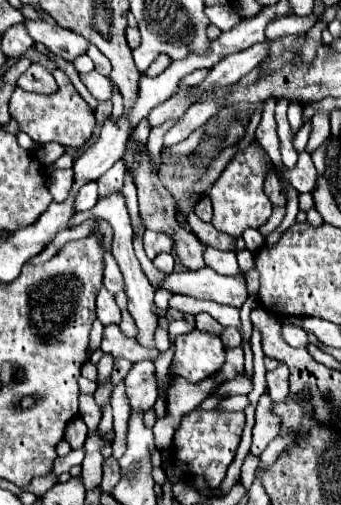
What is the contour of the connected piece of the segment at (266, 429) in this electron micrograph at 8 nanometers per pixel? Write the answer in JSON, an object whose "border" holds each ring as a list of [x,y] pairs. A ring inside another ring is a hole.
{"border":[[[265,392],[261,398],[259,398],[259,404],[257,404],[257,412],[255,412],[255,428],[253,428],[253,444],[251,444],[251,452],[253,454],[261,454],[267,444],[277,436],[279,432],[279,420],[269,414],[269,408],[271,408],[271,398],[269,394]]]}

